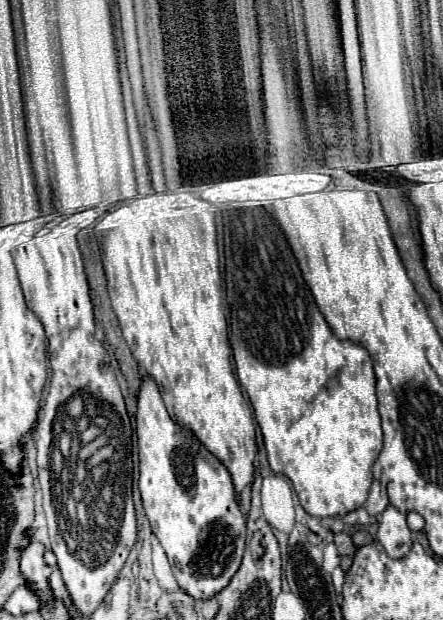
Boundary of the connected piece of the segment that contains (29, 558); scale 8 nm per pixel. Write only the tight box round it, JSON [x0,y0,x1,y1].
[20,538,54,602]

